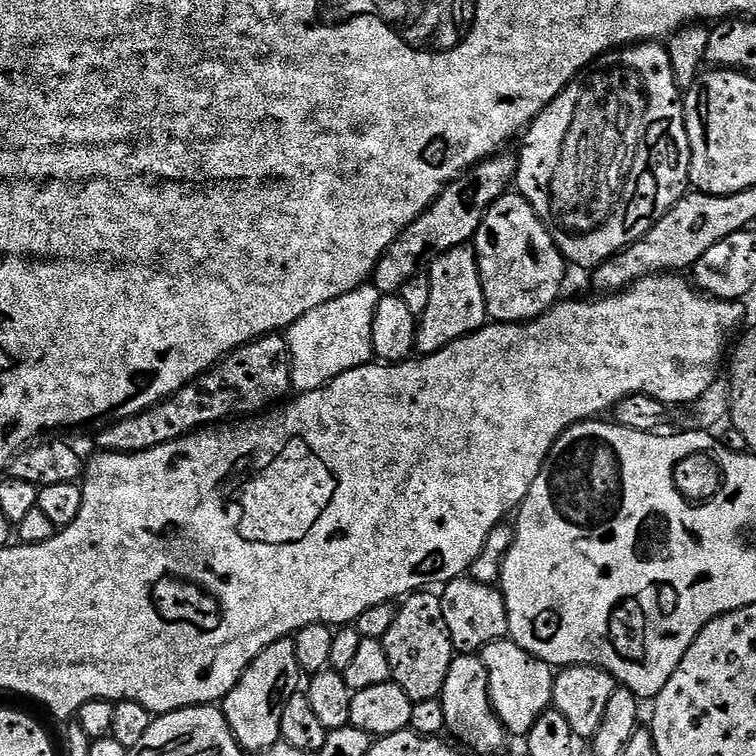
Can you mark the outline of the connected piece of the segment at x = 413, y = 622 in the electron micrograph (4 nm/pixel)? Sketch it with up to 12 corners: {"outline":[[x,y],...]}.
{"outline":[[439,595],[403,597],[383,641],[391,683],[439,700],[454,655]]}

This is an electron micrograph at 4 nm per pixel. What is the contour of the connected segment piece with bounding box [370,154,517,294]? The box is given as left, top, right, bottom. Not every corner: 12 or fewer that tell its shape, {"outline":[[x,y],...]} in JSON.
{"outline":[[497,154],[444,187],[382,254],[370,282],[399,293],[433,254],[475,237],[513,187]]}

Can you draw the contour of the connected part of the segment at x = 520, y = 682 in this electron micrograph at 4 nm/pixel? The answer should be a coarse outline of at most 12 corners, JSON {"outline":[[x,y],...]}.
{"outline":[[510,638],[478,655],[505,733],[553,707],[553,665]]}

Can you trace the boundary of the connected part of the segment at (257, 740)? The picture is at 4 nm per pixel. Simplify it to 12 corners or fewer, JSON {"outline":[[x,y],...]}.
{"outline":[[289,638],[266,646],[222,701],[245,753],[281,743],[302,679]]}

